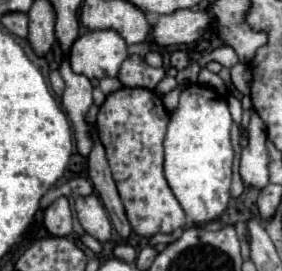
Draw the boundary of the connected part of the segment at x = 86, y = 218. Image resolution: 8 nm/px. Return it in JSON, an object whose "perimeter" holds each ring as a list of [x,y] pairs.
{"perimeter":[[[90,194],[84,198],[80,196],[80,198],[76,198],[74,206],[76,206],[78,220],[80,220],[82,228],[86,230],[86,234],[90,234],[92,238],[96,238],[100,242],[106,242],[112,232],[112,222],[110,222],[100,198],[96,194]]]}

